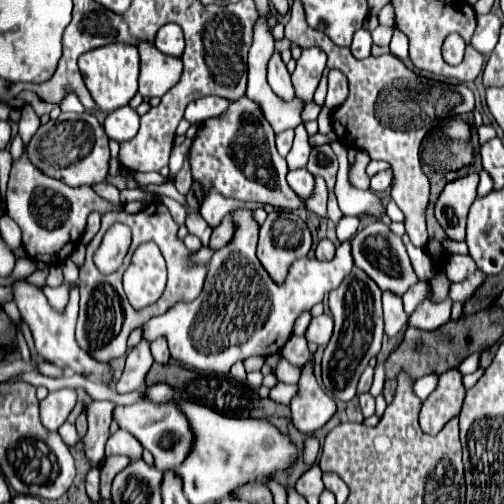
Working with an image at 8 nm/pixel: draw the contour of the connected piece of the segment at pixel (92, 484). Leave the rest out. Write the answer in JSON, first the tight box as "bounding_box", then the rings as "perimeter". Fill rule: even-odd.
{"bounding_box":[86,468,100,500],"perimeter":[[[90,468],[88,470],[88,474],[86,474],[86,492],[88,492],[88,496],[90,496],[90,500],[98,500],[100,496],[98,496],[98,468]]]}

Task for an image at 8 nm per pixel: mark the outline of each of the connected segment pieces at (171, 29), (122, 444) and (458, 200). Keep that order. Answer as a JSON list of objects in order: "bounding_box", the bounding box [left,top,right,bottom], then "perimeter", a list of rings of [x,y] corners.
[{"bounding_box":[156,24,184,58],"perimeter":[[[166,24],[156,34],[156,48],[166,56],[180,58],[184,52],[184,34],[178,24]]]},{"bounding_box":[106,430,142,460],"perimeter":[[[116,430],[110,434],[108,444],[106,444],[106,456],[116,456],[116,454],[126,454],[132,460],[142,458],[142,444],[124,430]]]},{"bounding_box":[434,174,478,240],"perimeter":[[[468,174],[464,178],[446,184],[446,188],[442,190],[434,212],[448,238],[464,240],[466,216],[468,208],[476,200],[476,188],[478,188],[478,174]]]}]

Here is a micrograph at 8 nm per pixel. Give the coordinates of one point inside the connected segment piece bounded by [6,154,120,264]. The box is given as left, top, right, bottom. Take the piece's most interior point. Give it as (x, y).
(52, 215)

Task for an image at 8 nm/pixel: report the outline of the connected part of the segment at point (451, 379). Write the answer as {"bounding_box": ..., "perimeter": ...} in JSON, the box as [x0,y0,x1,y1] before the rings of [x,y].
{"bounding_box":[420,370,466,434],"perimeter":[[[448,370],[438,376],[436,390],[426,398],[420,408],[420,428],[426,434],[436,434],[448,420],[456,418],[462,410],[466,388],[460,370]]]}

